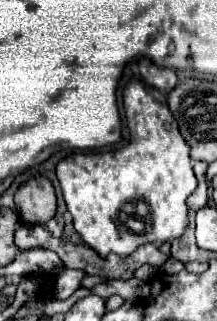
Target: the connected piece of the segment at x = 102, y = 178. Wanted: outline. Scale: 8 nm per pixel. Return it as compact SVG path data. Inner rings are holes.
M132 78L124 90L124 110L130 130L130 144L114 152L72 154L56 166L56 176L60 180L68 212L74 218L74 228L80 234L80 238L102 258L106 258L110 252L118 256L130 256L142 244L162 244L180 238L188 228L186 200L196 188L196 176L192 172L188 156L190 148L184 142L172 112L168 110L166 96L150 88L144 80Z

